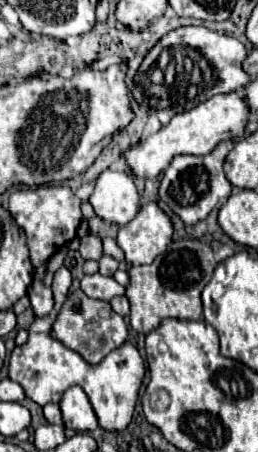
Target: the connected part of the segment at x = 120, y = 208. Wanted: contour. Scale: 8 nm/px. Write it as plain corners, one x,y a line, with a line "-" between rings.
104,170
96,178
90,204
98,218
124,226
136,216
140,196
130,174
122,170

